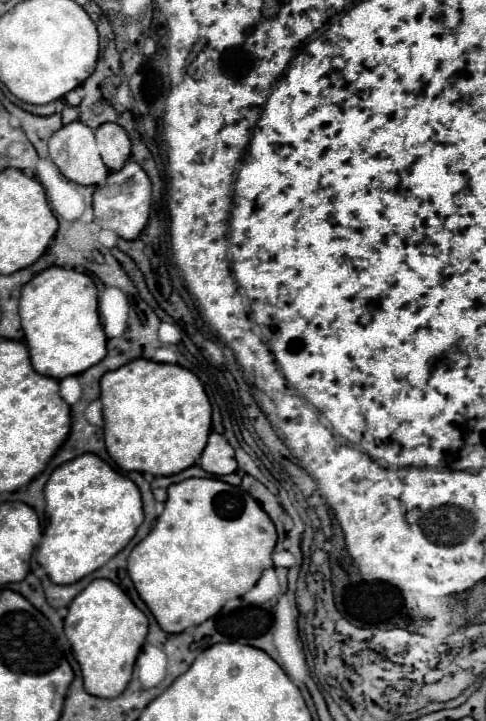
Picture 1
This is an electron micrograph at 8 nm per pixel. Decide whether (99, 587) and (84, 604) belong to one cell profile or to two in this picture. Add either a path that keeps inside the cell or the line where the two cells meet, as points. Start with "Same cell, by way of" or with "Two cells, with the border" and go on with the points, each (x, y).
Same cell, by way of (89, 595)

